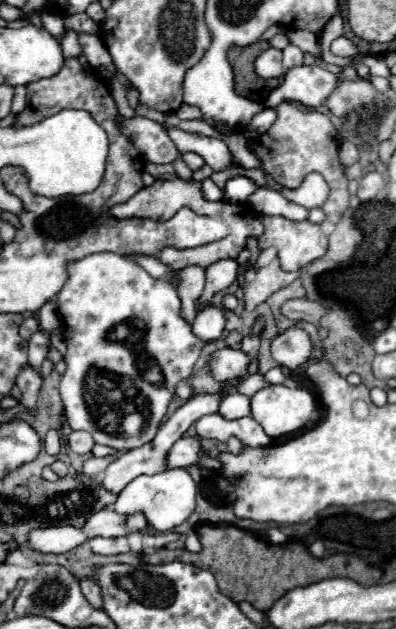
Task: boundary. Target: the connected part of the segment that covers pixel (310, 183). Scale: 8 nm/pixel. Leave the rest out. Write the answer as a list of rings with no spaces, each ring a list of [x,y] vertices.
[[[268,176],[268,182],[270,182],[270,188],[272,190],[278,190],[280,194],[284,194],[288,200],[300,204],[300,206],[306,206],[306,208],[319,208],[329,195],[329,187],[320,176],[308,176],[300,188],[296,190],[286,190],[282,186],[278,186],[270,176]]]

